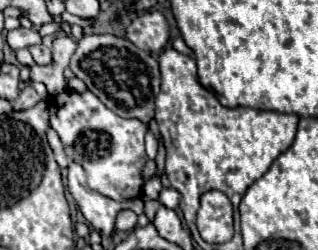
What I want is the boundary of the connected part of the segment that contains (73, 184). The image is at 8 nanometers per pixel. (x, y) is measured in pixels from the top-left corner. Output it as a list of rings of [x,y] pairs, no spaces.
[[[72,162],[68,166],[68,190],[70,190],[72,198],[76,200],[76,206],[80,208],[86,222],[94,230],[104,232],[104,234],[112,234],[118,212],[130,208],[136,214],[142,214],[142,200],[116,202],[116,200],[110,200],[110,198],[98,194],[96,190],[90,190],[86,184],[84,168],[76,166],[76,162]]]

